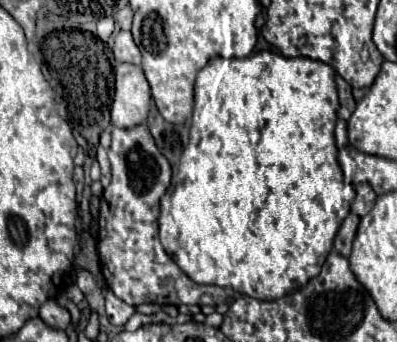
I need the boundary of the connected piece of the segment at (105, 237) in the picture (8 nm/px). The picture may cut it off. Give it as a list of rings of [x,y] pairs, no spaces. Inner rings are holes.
[[[139,123],[135,127],[111,129],[111,183],[103,191],[103,213],[99,229],[99,261],[101,273],[109,289],[129,305],[157,303],[157,305],[219,305],[227,295],[217,285],[199,285],[191,281],[177,263],[167,255],[159,241],[157,219],[159,201],[171,185],[171,165],[157,149],[149,127]]]

